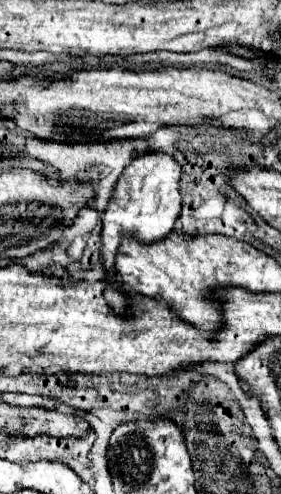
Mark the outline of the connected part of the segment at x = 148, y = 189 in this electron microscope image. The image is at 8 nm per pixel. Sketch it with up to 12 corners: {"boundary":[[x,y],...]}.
{"boundary":[[140,154],[118,178],[100,232],[104,298],[120,320],[118,240],[154,244],[180,216],[180,166]]}

